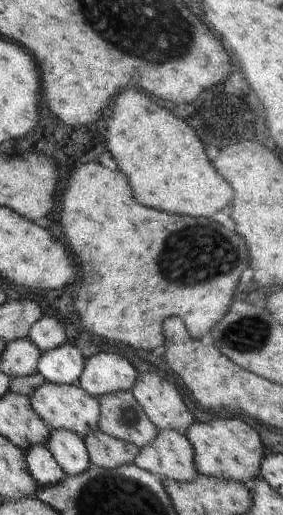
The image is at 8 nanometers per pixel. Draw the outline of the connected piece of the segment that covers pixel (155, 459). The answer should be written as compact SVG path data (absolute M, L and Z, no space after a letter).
M160 430L148 446L140 449L134 463L162 480L174 482L190 482L198 473L192 444L176 430Z

